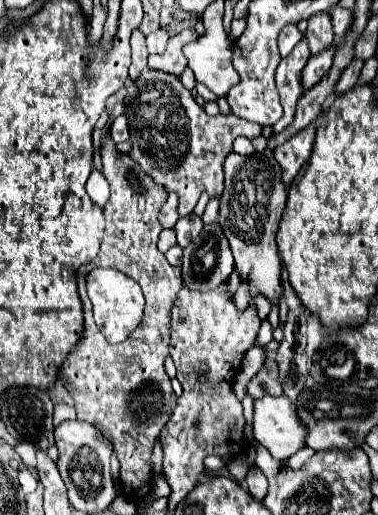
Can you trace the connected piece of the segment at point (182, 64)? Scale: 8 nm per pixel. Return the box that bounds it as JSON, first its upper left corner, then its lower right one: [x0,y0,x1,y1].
[147,29,199,75]

